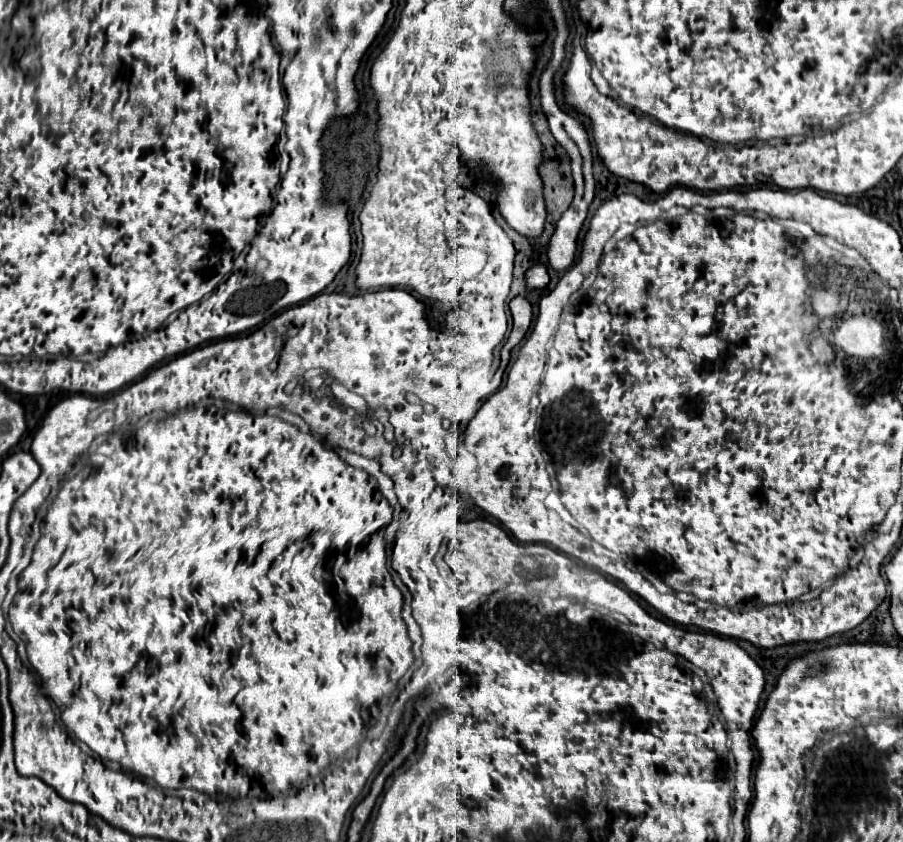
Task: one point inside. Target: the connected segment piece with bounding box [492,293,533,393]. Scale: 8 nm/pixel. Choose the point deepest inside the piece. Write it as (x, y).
(521, 312)

